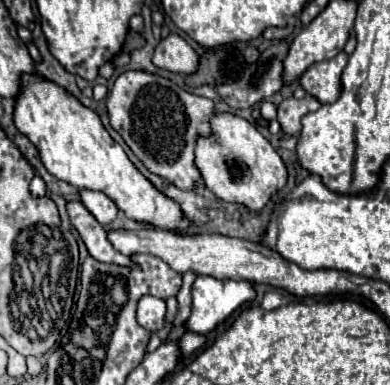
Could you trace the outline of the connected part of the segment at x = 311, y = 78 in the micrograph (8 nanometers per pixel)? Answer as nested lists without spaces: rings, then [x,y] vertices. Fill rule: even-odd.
[[[342,51],[328,61],[310,65],[310,69],[306,69],[298,81],[304,91],[316,97],[320,103],[334,103],[340,95],[340,73],[346,67],[346,61],[348,55]]]

